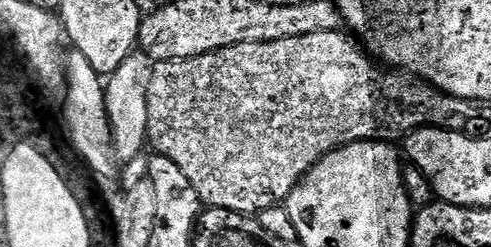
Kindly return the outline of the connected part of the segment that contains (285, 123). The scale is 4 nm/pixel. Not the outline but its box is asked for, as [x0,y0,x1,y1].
[148,29,475,216]

